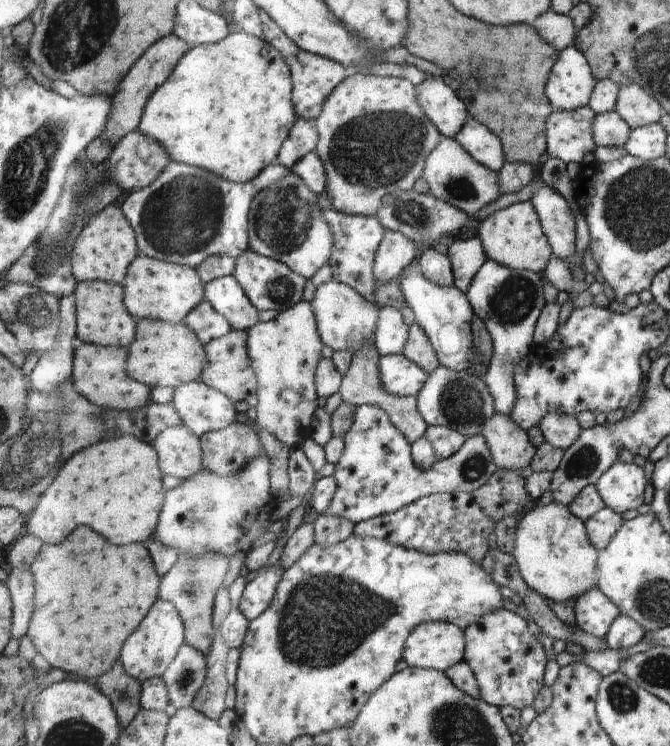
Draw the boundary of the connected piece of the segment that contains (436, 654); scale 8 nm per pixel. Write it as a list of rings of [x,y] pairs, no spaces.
[[[425,621],[412,630],[403,651],[408,667],[445,672],[464,660],[466,632],[445,621]]]

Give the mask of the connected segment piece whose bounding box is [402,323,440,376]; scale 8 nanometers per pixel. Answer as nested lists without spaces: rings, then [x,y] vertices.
[[[415,323],[410,327],[410,336],[407,338],[407,345],[404,346],[402,355],[426,371],[428,376],[440,368],[439,358],[435,354],[430,338],[423,328]]]

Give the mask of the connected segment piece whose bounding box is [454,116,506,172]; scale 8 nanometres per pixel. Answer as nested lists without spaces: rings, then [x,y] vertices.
[[[468,116],[467,123],[454,137],[463,150],[474,156],[475,162],[499,172],[506,164],[503,146],[494,132]]]

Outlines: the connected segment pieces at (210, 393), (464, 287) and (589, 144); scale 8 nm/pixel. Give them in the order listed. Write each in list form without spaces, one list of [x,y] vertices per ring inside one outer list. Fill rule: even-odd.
[[[200,380],[174,388],[171,403],[176,412],[178,412],[178,416],[182,418],[182,425],[188,427],[200,438],[202,438],[203,434],[230,426],[230,422],[234,418],[234,408],[232,408],[227,396],[210,386],[205,386]]]
[[[475,233],[471,238],[461,235],[459,239],[450,244],[447,258],[451,260],[454,270],[454,286],[466,293],[470,289],[475,275],[488,262],[488,259],[483,250],[483,244]]]
[[[587,106],[577,110],[553,110],[547,119],[548,155],[569,162],[579,162],[586,152],[594,152],[592,132],[595,112]]]

